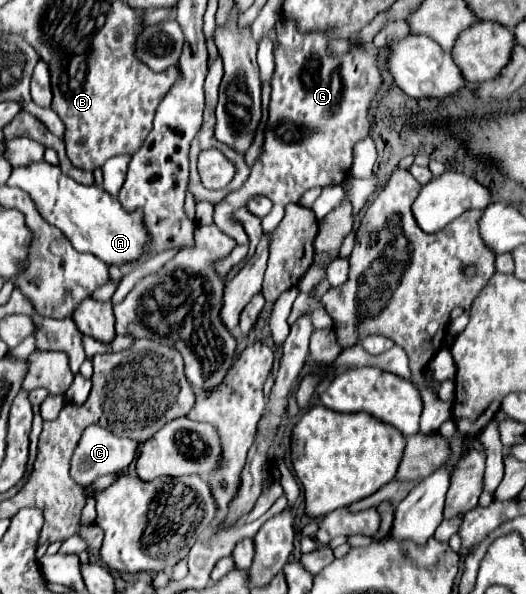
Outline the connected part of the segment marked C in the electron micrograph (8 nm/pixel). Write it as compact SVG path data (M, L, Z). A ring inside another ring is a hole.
M91 425L83 432L81 442L79 442L79 446L73 454L71 476L77 484L89 486L99 476L105 476L105 474L111 474L111 472L123 472L133 462L133 458L137 454L137 446L139 446L139 442L135 442L131 438L115 436L107 428Z

